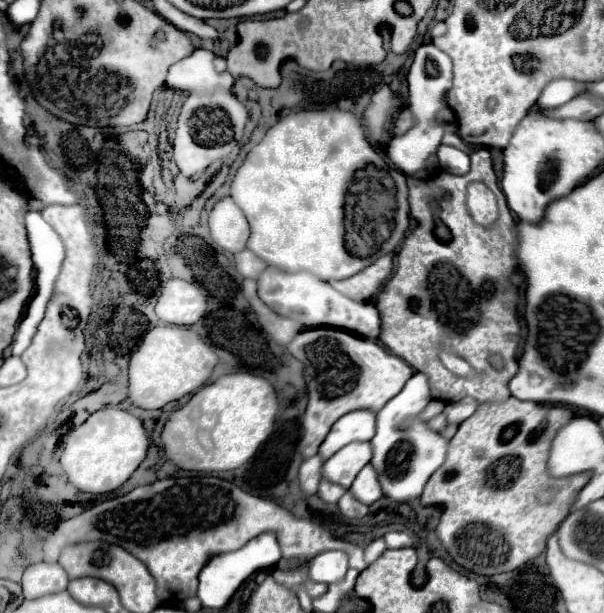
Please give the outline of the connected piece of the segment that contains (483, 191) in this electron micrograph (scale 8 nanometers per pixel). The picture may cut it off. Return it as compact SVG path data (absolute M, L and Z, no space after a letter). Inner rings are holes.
M474 182L468 186L468 210L480 226L492 226L496 222L498 218L496 196L486 184Z

